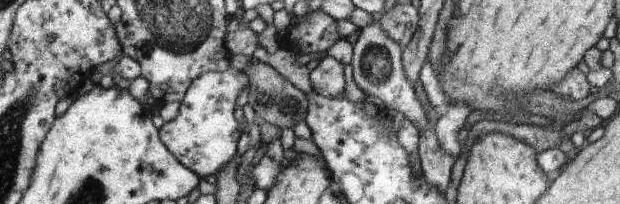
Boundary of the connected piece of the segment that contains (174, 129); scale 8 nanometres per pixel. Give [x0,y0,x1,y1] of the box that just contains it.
[160,66,250,179]

